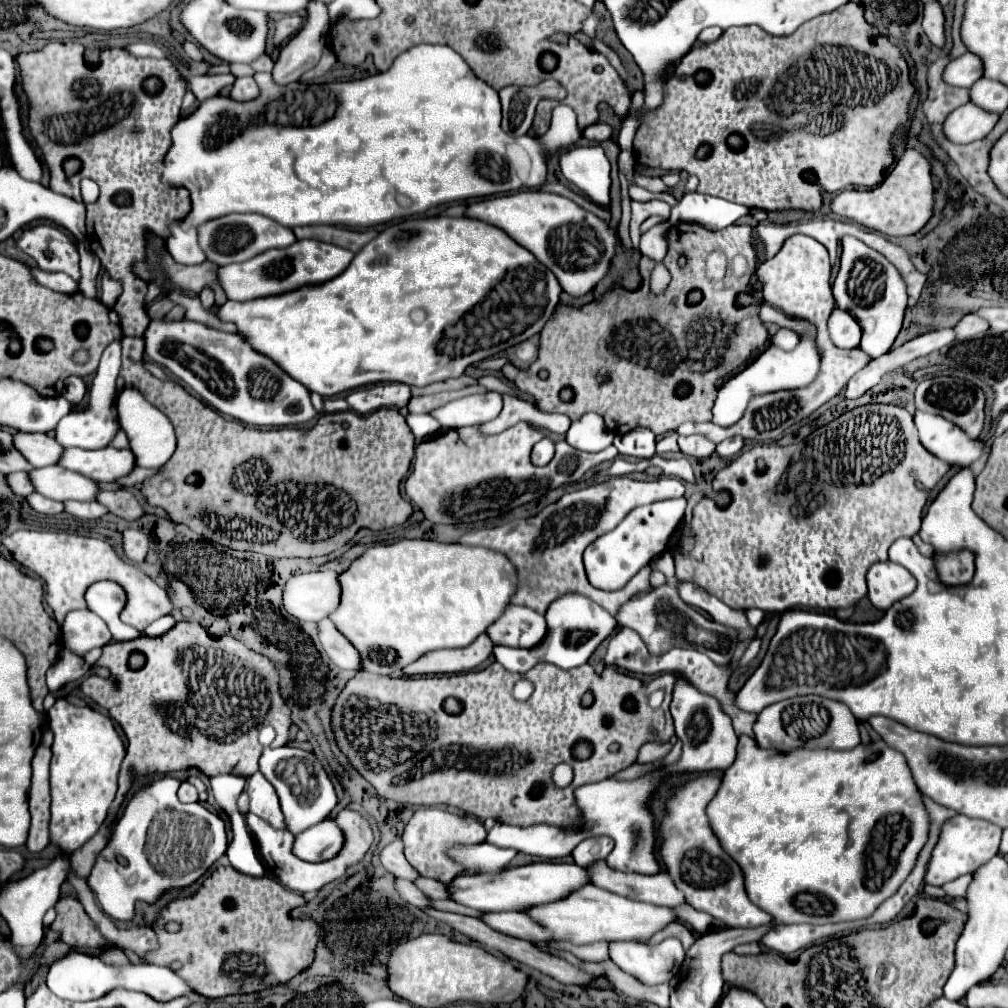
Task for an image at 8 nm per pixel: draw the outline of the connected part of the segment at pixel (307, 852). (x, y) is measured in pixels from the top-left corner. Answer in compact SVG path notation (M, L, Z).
M328 818L300 832L294 840L294 854L306 862L324 862L338 856L344 846L344 834L336 820Z

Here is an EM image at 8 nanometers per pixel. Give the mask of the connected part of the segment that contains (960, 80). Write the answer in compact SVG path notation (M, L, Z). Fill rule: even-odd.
M968 52L956 60L952 60L946 66L946 82L954 84L954 86L962 86L962 88L970 88L976 80L980 80L984 76L984 66L980 56Z

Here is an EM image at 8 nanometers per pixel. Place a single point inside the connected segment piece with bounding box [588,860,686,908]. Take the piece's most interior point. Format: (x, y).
(659, 889)

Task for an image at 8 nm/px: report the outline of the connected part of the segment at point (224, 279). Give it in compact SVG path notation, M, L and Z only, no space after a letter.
M298 240L288 248L266 250L266 252L262 252L262 256L254 256L254 260L222 266L218 270L218 276L220 276L222 288L226 290L226 296L230 300L248 302L248 300L256 300L256 298L292 292L302 286L324 284L326 280L332 280L338 274L342 274L346 270L346 266L352 262L352 258L354 258L354 254L346 248L326 244L320 240Z

